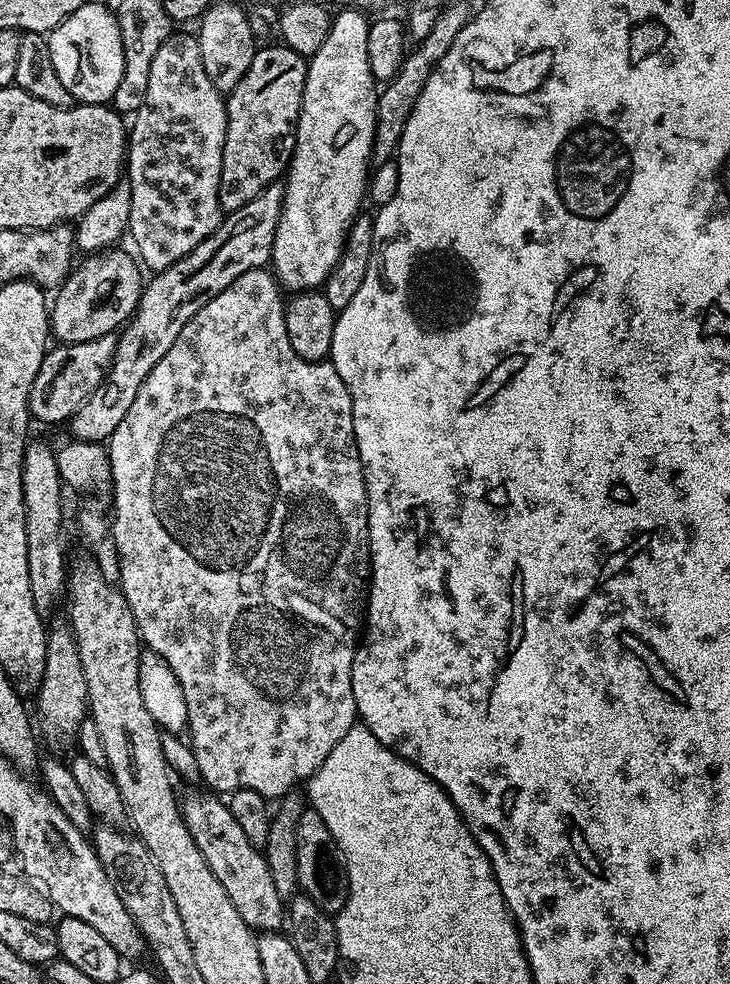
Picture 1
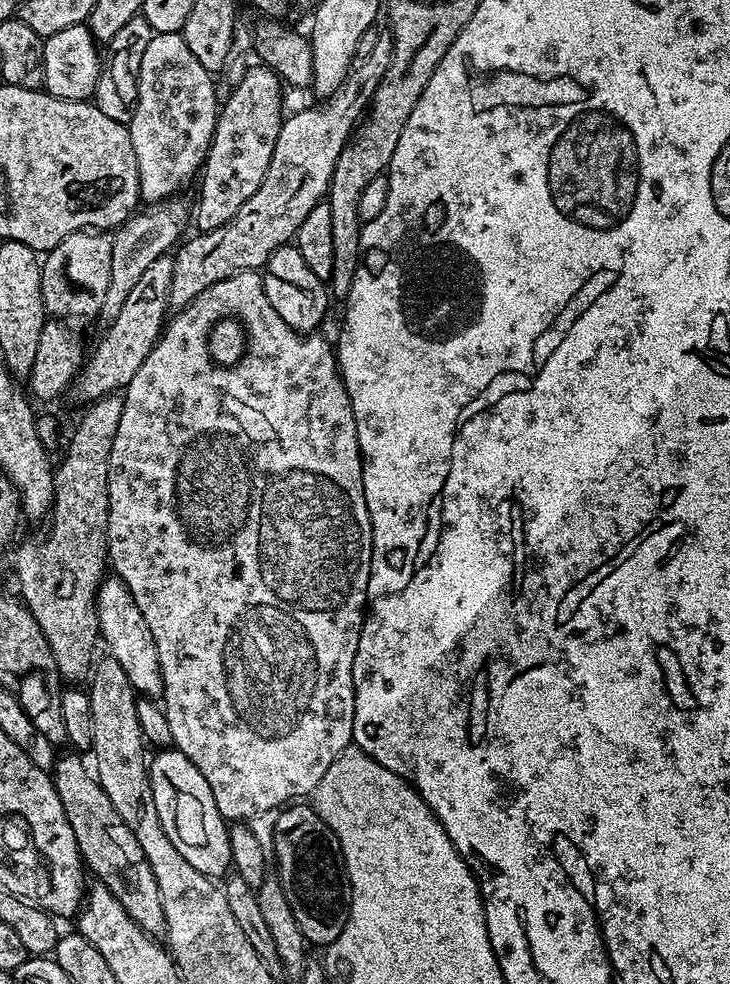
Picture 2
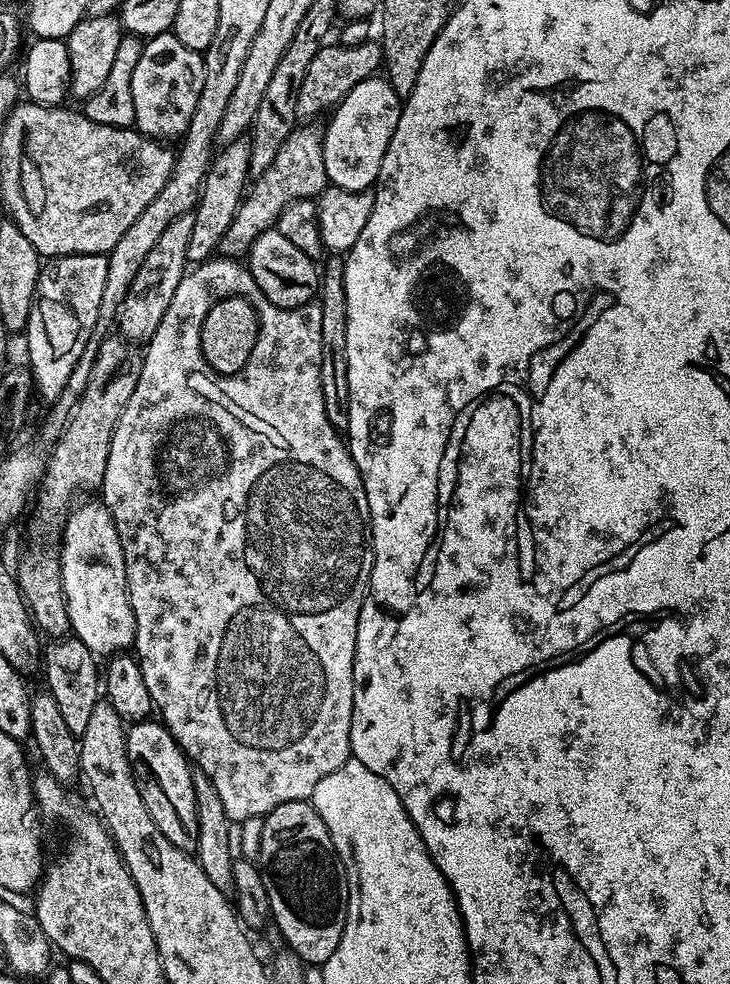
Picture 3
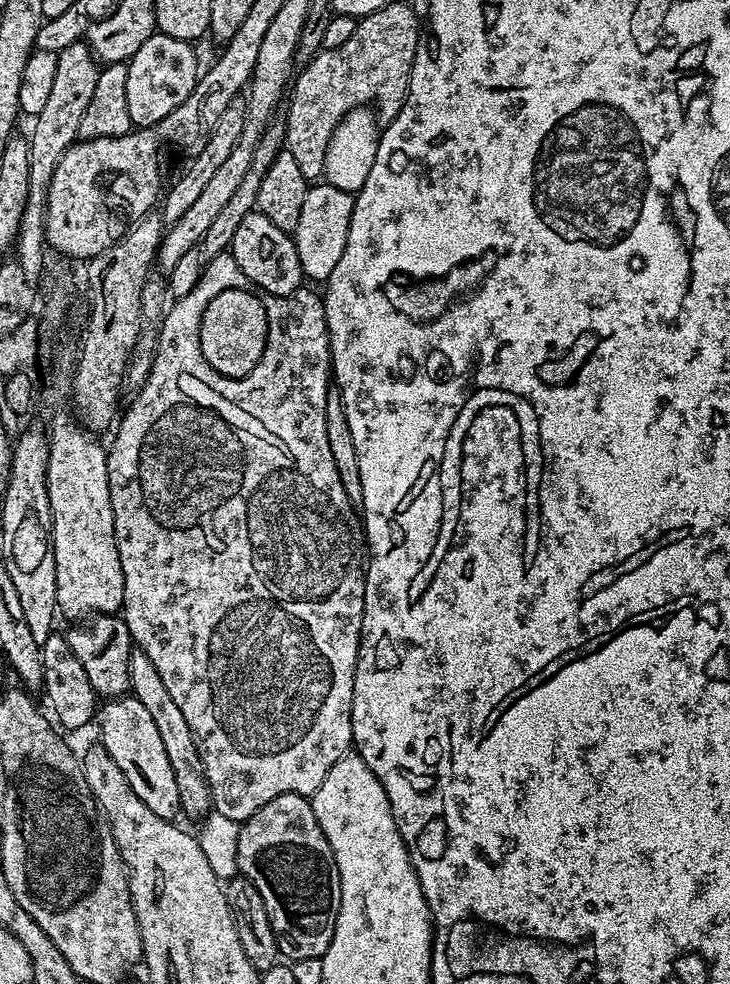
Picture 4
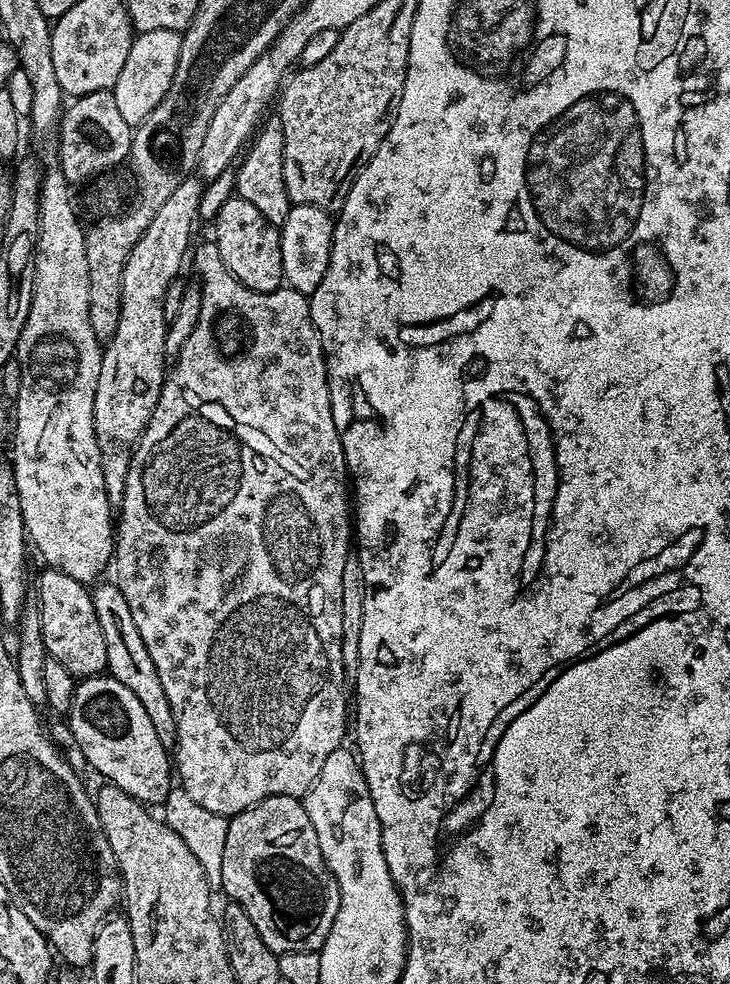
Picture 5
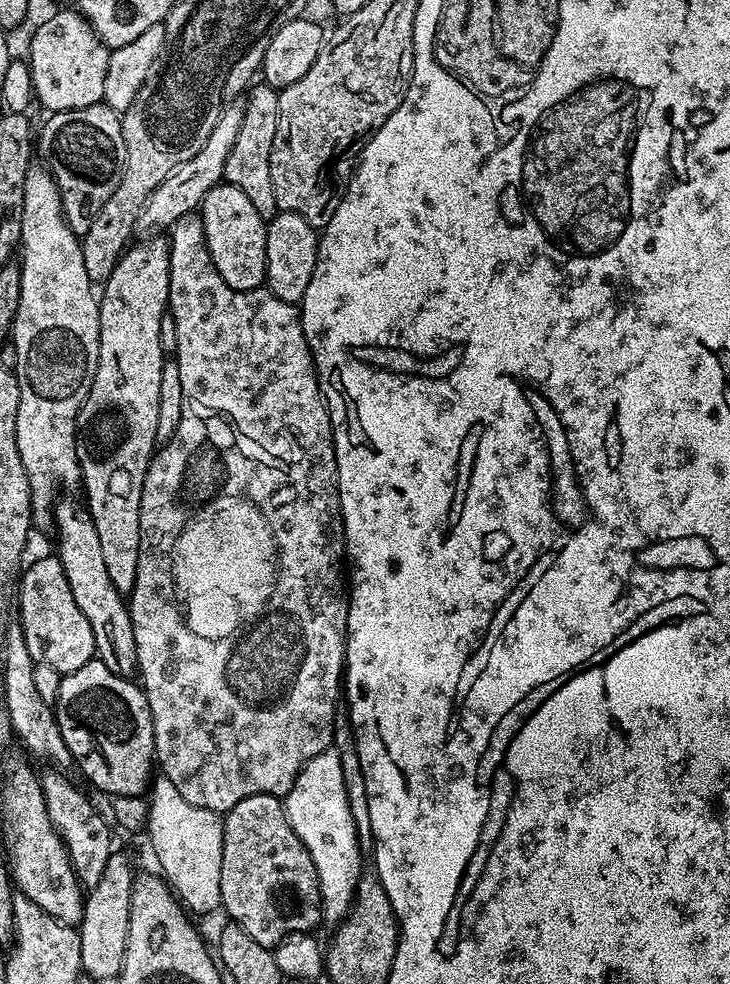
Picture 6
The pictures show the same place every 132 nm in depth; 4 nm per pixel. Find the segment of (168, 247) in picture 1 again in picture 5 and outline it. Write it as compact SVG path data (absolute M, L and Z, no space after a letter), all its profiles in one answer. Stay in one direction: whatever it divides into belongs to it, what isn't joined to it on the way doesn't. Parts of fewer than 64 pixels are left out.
M150 30L141 32L130 46L130 54L126 54L126 66L118 73L118 82L110 90L114 94L114 103L122 114L122 119L133 126L141 122L166 98L166 90L170 90L170 82L174 82L174 70L178 70L178 54L180 53L181 33L174 30Z

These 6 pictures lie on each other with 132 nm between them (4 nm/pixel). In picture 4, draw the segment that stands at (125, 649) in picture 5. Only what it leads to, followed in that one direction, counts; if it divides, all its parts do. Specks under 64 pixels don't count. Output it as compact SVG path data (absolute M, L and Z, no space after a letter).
M139 650L133 651L130 658L130 684L131 695L135 696L138 702L142 702L146 710L150 710L150 718L154 718L154 726L162 738L163 748L166 749L166 758L170 758L174 778L178 782L178 802L181 813L185 817L188 815L195 822L199 821L213 811L212 788L204 776L202 758L198 754L194 734L190 734L190 725L186 722L186 717L182 715L182 710L178 710L174 698L170 698L158 670L154 670L154 662L150 662L150 658L146 658L146 654Z

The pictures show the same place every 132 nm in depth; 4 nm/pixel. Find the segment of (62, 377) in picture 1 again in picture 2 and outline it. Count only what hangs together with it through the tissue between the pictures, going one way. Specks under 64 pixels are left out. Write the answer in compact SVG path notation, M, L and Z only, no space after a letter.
M165 254L159 256L150 267L142 270L142 278L134 285L134 290L126 294L126 302L118 314L107 325L108 333L96 344L96 349L83 361L74 379L76 396L83 402L100 400L103 396L127 388L130 378L138 374L138 366L146 362L150 350L160 338L170 312L168 295L170 294L170 278L174 274L173 257Z

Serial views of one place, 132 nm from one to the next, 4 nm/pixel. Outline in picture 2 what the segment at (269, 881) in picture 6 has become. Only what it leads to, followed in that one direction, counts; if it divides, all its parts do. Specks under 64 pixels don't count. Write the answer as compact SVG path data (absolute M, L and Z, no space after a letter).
M304 802L293 803L280 814L272 828L270 848L274 853L274 868L280 877L280 885L286 890L286 902L290 902L290 910L294 910L294 918L298 918L298 926L302 926L302 934L309 945L333 944L338 934L342 934L342 926L346 926L346 918L352 905L352 887L338 838L332 833L330 826L326 826L315 807L308 805L307 808Z

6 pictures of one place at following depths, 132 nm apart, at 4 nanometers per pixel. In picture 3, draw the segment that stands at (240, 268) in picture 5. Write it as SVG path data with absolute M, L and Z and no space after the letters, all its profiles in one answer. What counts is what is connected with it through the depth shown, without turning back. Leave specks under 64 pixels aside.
M269 230L252 243L246 253L246 263L252 272L254 282L266 294L268 301L279 308L300 308L304 304L311 304L317 299L320 291L321 273L314 265L313 257L302 254L286 234Z

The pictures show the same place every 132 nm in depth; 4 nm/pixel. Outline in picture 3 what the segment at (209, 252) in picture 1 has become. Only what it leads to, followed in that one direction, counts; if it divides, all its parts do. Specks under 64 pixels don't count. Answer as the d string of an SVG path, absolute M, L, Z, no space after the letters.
M316 122L301 123L282 142L282 150L278 150L274 162L270 162L270 170L257 177L254 187L240 202L240 209L234 214L234 222L226 230L219 251L228 258L240 258L252 247L252 243L262 233L275 229L276 220L295 200L311 200L319 197L329 187L326 165L323 161L323 140L325 129Z

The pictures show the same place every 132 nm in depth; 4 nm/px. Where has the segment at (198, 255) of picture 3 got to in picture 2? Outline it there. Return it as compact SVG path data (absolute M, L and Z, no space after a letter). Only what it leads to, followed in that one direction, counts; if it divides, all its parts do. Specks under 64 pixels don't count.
M255 66L256 68L249 67L245 71L242 79L236 83L231 89L232 93L228 96L228 101L223 101L222 107L219 109L216 117L216 129L212 135L212 141L208 147L208 153L204 159L204 167L199 173L198 181L200 180L200 197L196 200L196 208L194 204L194 224L196 220L197 233L209 232L210 230L218 230L218 226L222 226L226 222L230 222L230 218L234 218L234 214L238 214L238 210L242 210L242 206L248 201L254 194L254 190L258 190L258 186L262 186L262 178L266 178L266 166L270 166L270 158L274 158L274 146L278 142L278 132L280 127L284 125L285 109L284 108L284 96L280 93L282 89L282 81L271 68L267 66Z

